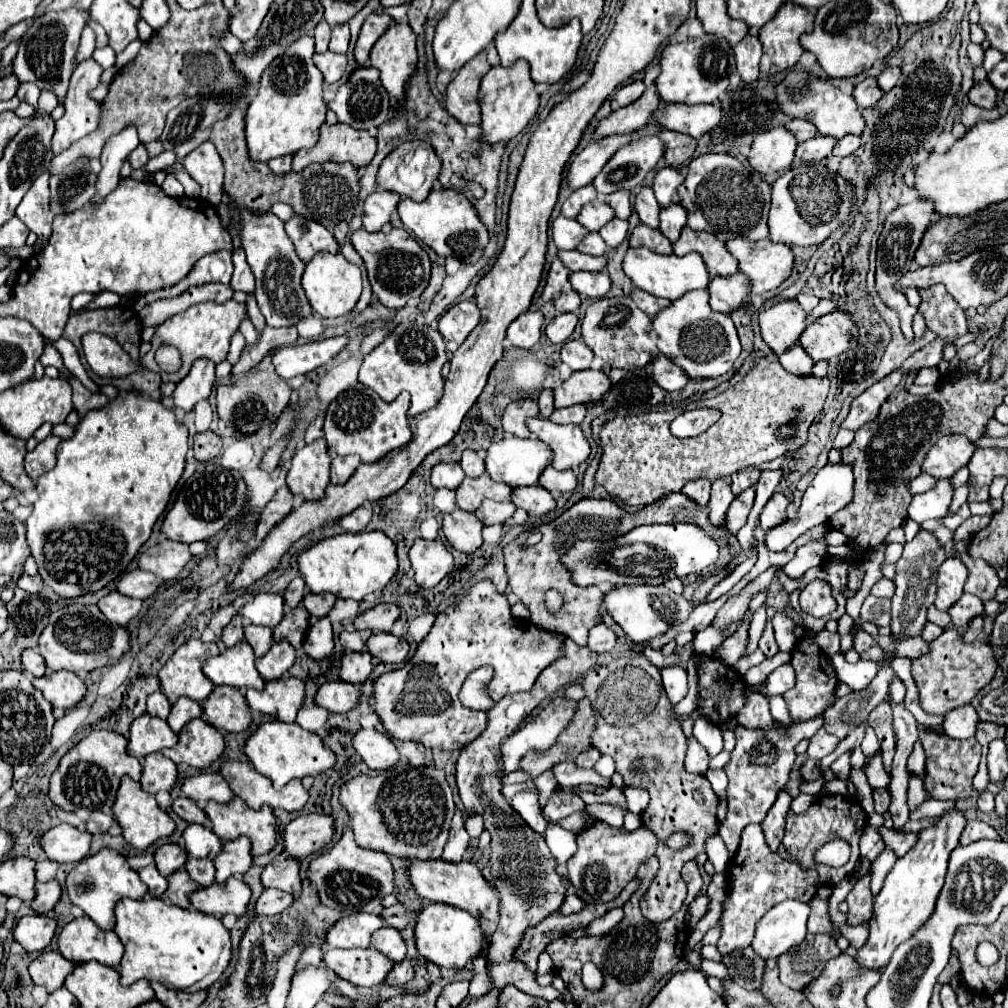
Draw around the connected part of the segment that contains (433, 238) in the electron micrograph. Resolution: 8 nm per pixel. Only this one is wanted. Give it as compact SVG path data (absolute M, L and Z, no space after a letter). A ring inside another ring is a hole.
M432 190L424 202L402 198L398 204L398 214L406 228L412 230L412 234L422 240L422 244L432 248L442 258L456 256L462 262L476 264L490 240L490 232L486 224L482 224L474 204L470 204L470 200L466 200L466 196L456 190Z

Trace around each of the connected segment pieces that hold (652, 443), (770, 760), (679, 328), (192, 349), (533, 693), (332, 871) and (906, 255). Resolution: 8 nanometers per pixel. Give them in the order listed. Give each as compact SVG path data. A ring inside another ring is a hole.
M760 358L736 386L716 398L700 402L700 406L722 412L720 420L700 436L686 440L672 436L670 424L682 412L680 408L610 420L600 432L602 460L596 482L602 484L610 496L620 498L628 506L648 506L670 492L680 492L682 484L698 480L698 476L706 476L706 480L714 482L732 476L740 468L774 460L806 442L810 424L822 412L828 386L828 378L816 376L802 376L788 384L788 372L776 360ZM792 406L804 408L802 416L796 420L796 436L778 438L776 430L788 424L786 412L782 414L782 410Z
M822 716L810 720L810 722L798 722L786 730L786 734L776 734L776 732L758 732L758 730L748 730L738 726L736 728L736 748L732 750L730 762L724 766L724 772L728 776L728 816L720 824L720 836L724 838L730 856L736 854L738 842L740 842L740 832L748 824L760 824L770 810L770 806L776 800L778 790L788 782L790 768L794 764L794 746L802 738L814 736L814 732L822 726Z
M706 290L688 292L682 298L674 300L670 308L658 312L652 320L652 326L660 336L658 348L662 350L662 354L668 356L674 364L678 364L694 380L724 376L742 352L734 322L728 314L714 312L708 300L710 296Z
M228 300L224 304L204 302L204 304L190 306L184 314L172 316L164 324L156 326L156 334L152 338L152 350L156 352L156 348L160 344L172 344L182 354L182 368L176 374L166 374L164 372L162 374L162 382L178 382L178 380L182 380L188 374L188 370L192 368L194 360L198 360L198 358L212 360L214 364L226 360L228 348L230 348L230 338L238 332L242 316L246 316L246 304L238 304L234 300Z
M570 638L566 640L566 656L556 660L542 672L530 692L520 692L520 694L510 694L496 704L488 708L488 726L478 736L472 740L466 748L460 750L460 758L456 764L456 780L458 780L458 790L460 798L466 806L466 812L472 812L470 816L482 816L484 818L484 830L492 834L490 840L490 858L488 866L494 876L494 888L500 894L500 922L496 932L490 938L488 954L486 954L486 964L488 972L492 978L492 986L496 982L502 982L502 986L516 984L520 990L526 994L546 998L547 1001L555 999L563 1000L561 993L552 986L540 986L536 982L536 974L528 970L518 958L516 950L520 948L520 940L524 938L524 932L544 918L556 914L560 906L564 904L566 898L566 888L562 884L562 876L556 872L556 862L554 856L550 856L550 850L546 846L544 834L534 832L522 818L520 814L508 804L504 798L502 790L502 756L500 756L500 744L502 740L514 732L520 722L548 696L552 696L556 690L570 682L578 682L590 666L596 664L596 654L590 652L590 648L580 648L576 646ZM592 660L592 664L590 664Z
M350 826L344 828L342 838L330 850L326 850L322 856L316 856L310 862L308 878L318 888L322 904L346 914L352 912L380 914L384 910L382 898L394 892L394 866L388 854L360 848L354 842L354 834Z
M914 200L910 204L898 206L896 210L892 210L886 216L884 222L884 230L878 238L878 258L876 258L876 288L880 298L898 312L900 322L902 322L902 334L906 336L906 340L914 340L912 334L912 318L918 312L914 306L908 304L904 292L900 288L894 288L894 284L898 284L898 280L906 274L906 270L910 270L912 262L914 262L914 252L918 250L918 244L922 242L922 236L926 234L926 228L930 228L930 222L938 218L938 212L934 212L934 204L930 204L930 200Z

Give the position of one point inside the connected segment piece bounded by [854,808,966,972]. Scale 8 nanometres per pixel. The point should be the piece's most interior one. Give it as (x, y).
(906, 901)

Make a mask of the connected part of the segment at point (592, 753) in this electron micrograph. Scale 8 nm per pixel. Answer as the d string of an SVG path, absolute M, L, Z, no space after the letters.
M590 748L586 752L582 752L578 758L576 758L576 766L578 768L594 768L596 760L600 758L600 752L596 748Z

